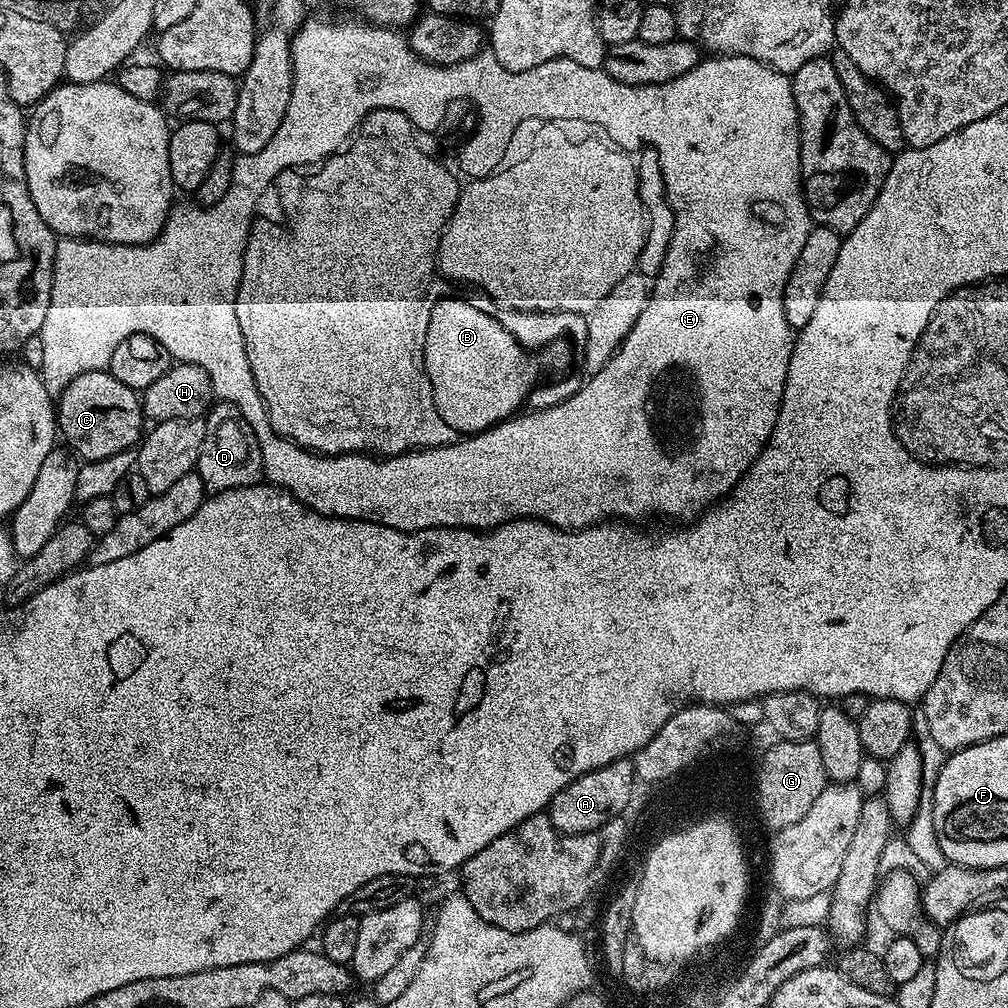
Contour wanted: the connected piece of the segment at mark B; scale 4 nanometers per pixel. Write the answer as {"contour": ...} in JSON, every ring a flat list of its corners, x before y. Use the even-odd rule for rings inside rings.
{"contour":[[430,266,428,280,424,286,424,298,428,302,428,322,422,340,422,352,424,352,422,366,428,368,426,376,432,378,434,384,434,388,430,388,430,392,434,392,430,396,434,416,450,414,450,420,456,422,456,428,462,430,462,438,475,436,477,432,485,432,500,421,519,413,520,403,524,404,529,399,533,388,547,377,544,375,568,356,568,348,560,338,537,342,524,341,521,331,508,318,508,309,500,307,483,294,480,294,480,304,484,304,484,308,478,306,476,302,472,306,468,304,462,306,460,299,464,295,465,293,461,291,456,296,452,296,452,292,448,292,448,288,444,288,444,284,440,284,436,276,432,276,432,266]]}

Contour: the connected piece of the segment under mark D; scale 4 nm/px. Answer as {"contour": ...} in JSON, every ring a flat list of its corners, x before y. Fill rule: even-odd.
{"contour":[[223,402,213,403,206,413,204,425,206,426,206,438,202,442,202,450,194,471,200,475,209,493,225,492,231,488,249,488,251,484,258,484,264,480,260,443,253,434,251,426,242,418,238,406]]}

